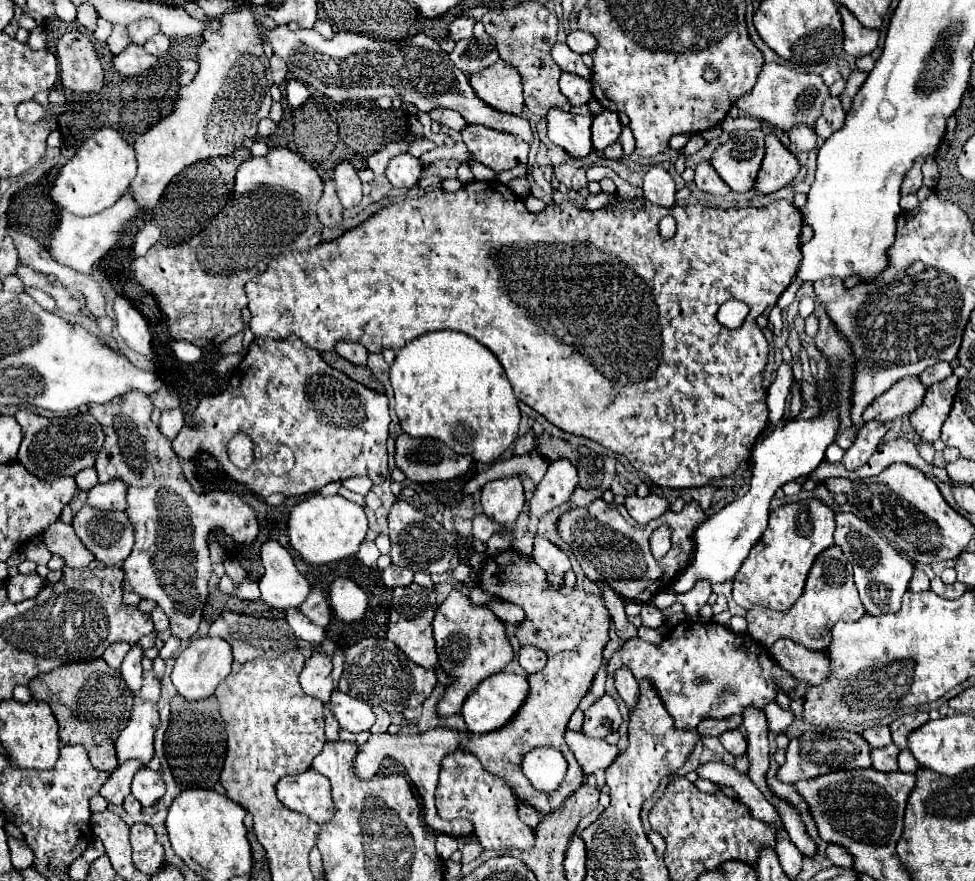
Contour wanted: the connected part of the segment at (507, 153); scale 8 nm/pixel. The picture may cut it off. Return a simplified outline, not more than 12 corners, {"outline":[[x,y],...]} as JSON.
{"outline":[[470,124],[462,140],[496,174],[528,160],[514,134]]}

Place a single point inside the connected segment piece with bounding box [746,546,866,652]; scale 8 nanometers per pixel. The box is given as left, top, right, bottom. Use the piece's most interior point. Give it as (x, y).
(830, 595)

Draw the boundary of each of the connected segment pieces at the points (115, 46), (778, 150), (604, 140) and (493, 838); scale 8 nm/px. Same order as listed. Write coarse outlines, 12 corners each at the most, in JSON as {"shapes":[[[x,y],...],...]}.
{"shapes":[[[116,24],[108,38],[112,54],[126,50],[132,44],[126,26]],[[774,136],[756,192],[772,194],[788,186],[800,170],[798,158]],[[604,110],[592,120],[592,144],[604,150],[622,132],[616,112]],[[462,748],[442,760],[438,816],[466,818],[484,850],[528,850],[500,776]]]}

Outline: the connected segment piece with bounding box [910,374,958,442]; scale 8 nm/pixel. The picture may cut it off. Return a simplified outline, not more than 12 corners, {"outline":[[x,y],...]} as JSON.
{"outline":[[958,378],[930,386],[910,414],[922,440],[940,438]]}

